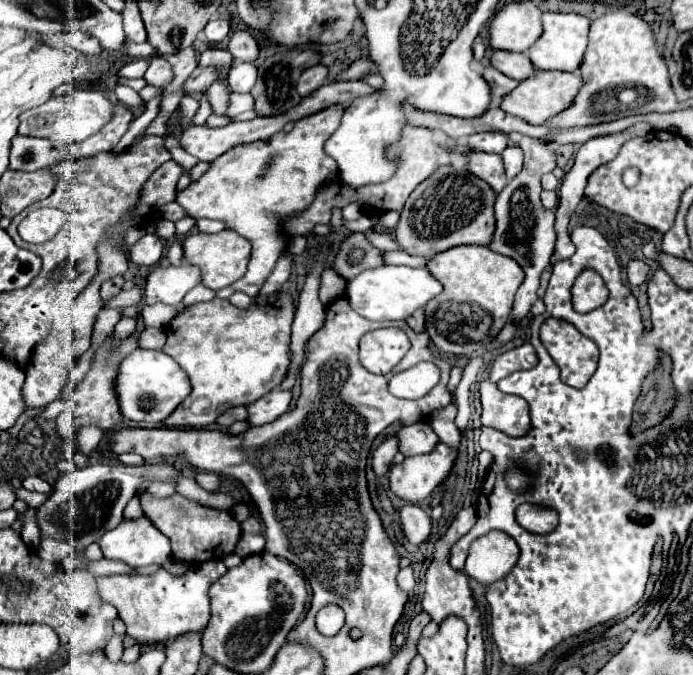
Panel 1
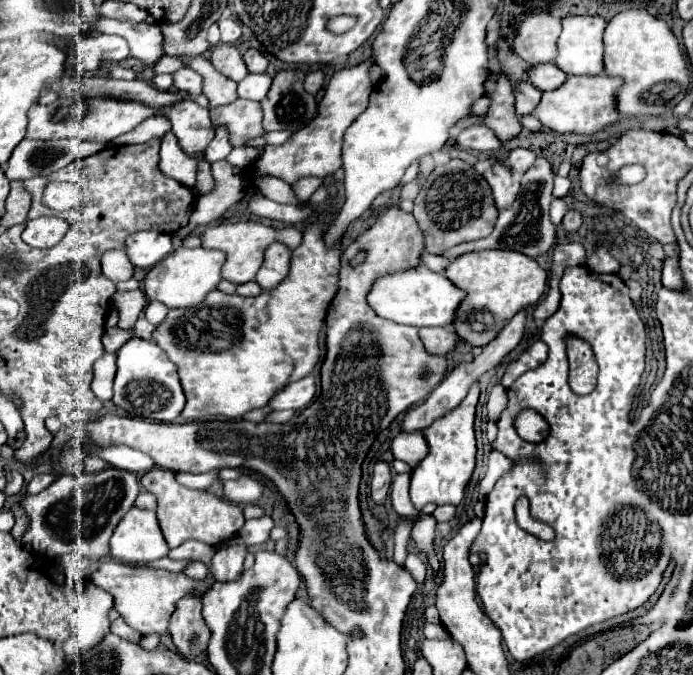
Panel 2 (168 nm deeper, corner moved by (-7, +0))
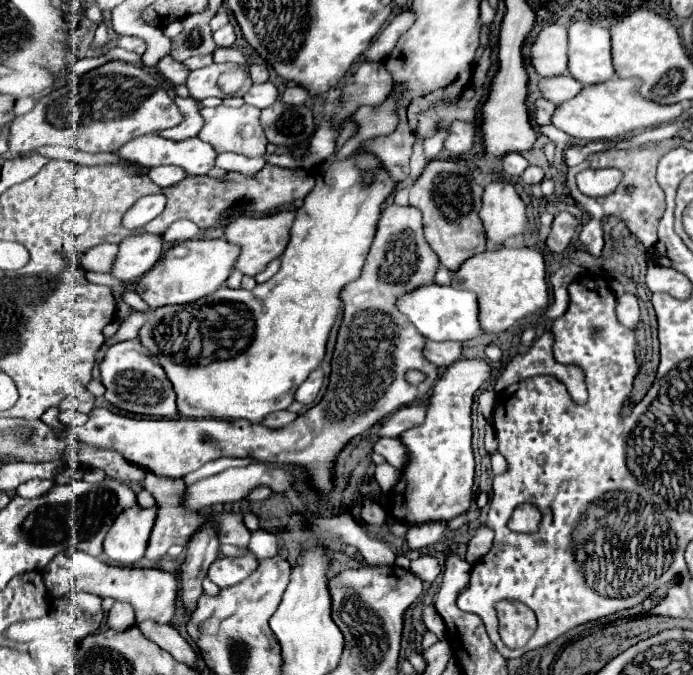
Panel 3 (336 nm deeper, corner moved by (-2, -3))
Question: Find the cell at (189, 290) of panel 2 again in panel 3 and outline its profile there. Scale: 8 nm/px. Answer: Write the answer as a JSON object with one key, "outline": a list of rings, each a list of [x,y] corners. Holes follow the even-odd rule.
{"outline":[[[196,238],[196,240],[176,242],[162,254],[156,266],[138,280],[134,290],[152,310],[168,304],[196,302],[198,298],[204,298],[216,292],[226,282],[226,278],[234,270],[236,256],[238,256],[236,244],[228,244],[224,238],[218,238],[218,240]]]}

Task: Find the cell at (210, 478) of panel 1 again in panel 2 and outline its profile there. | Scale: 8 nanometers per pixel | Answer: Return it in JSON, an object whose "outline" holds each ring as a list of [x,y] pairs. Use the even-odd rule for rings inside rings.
{"outline":[[[241,477],[237,481],[225,481],[225,499],[239,505],[253,505],[263,495],[263,485],[253,477]]]}

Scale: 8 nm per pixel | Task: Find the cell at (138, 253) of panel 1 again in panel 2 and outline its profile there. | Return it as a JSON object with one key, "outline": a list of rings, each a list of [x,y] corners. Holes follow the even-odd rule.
{"outline":[[[137,231],[125,239],[125,253],[135,267],[151,269],[173,251],[171,235],[157,231]]]}

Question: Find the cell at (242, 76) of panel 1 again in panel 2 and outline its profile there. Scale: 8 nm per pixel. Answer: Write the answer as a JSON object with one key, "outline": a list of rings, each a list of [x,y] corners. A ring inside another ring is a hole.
{"outline":[[[267,73],[261,75],[247,75],[243,81],[239,81],[237,85],[237,93],[243,99],[251,99],[251,101],[263,101],[267,97],[267,91],[271,87],[271,77]]]}

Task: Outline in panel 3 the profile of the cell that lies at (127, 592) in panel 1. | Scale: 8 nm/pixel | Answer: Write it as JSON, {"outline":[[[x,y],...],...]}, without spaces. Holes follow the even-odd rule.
{"outline":[[[68,550],[58,556],[44,568],[44,582],[48,592],[54,598],[62,598],[68,592],[80,590],[90,592],[100,598],[114,598],[118,602],[128,602],[134,606],[138,624],[144,620],[154,620],[158,624],[168,624],[174,616],[176,608],[176,576],[172,572],[164,572],[158,568],[120,568],[120,566],[108,566],[100,562],[94,556],[88,556],[84,552]]]}

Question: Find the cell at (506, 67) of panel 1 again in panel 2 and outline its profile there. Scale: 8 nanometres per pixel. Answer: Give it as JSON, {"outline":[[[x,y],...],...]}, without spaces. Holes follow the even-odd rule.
{"outline":[[[553,63],[533,65],[529,69],[529,81],[539,91],[553,91],[553,89],[559,89],[567,81],[567,73],[557,69],[557,65],[553,65]]]}

